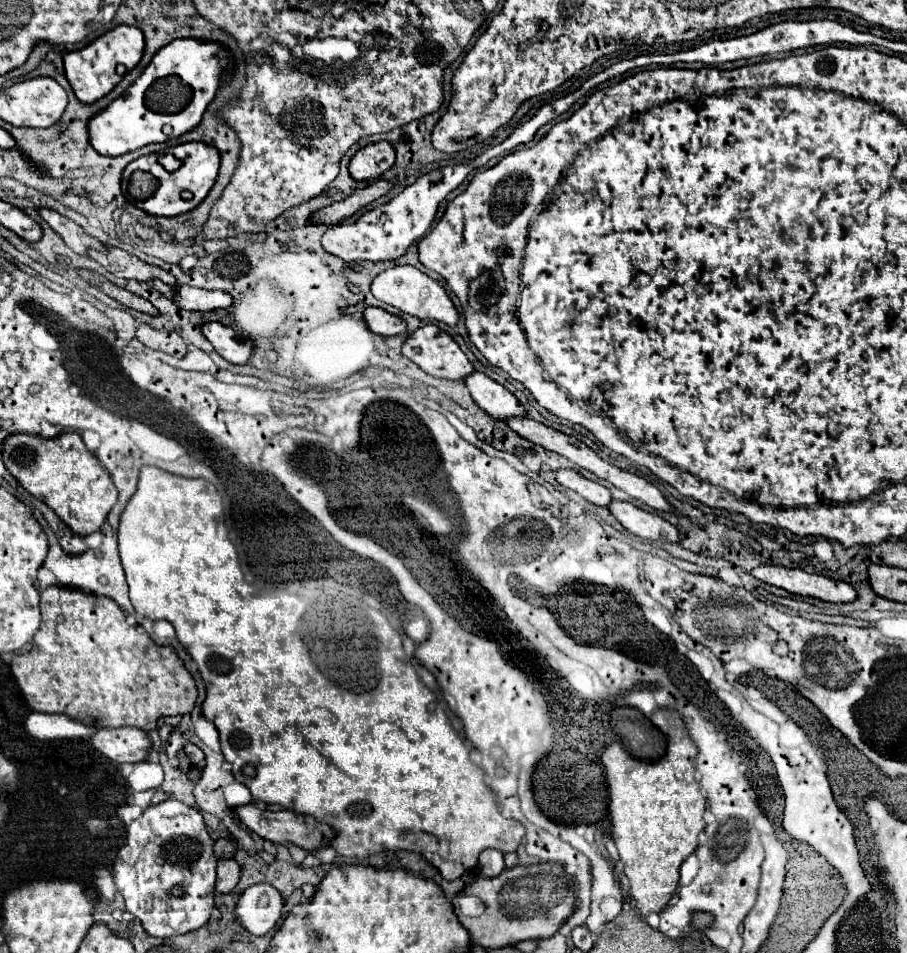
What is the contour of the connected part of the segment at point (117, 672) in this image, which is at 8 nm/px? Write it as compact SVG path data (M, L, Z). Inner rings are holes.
M50 586L40 596L42 624L34 636L34 646L28 654L14 656L10 664L29 708L66 714L96 728L134 726L146 732L154 730L162 716L184 716L192 712L198 690L176 650L172 646L158 646L142 626L130 626L124 610L114 600L62 586Z

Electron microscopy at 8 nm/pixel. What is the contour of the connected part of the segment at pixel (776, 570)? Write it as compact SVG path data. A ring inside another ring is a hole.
M758 566L750 572L754 578L784 588L790 594L812 596L826 602L854 602L856 590L840 580L826 578L822 574L808 574L800 568L784 568L784 566Z

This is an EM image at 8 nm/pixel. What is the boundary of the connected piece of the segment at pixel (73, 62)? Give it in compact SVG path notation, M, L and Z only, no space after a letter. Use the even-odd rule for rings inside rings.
M116 26L110 32L96 38L94 42L90 42L88 46L68 52L64 56L64 68L66 68L66 78L68 78L76 98L80 102L92 104L92 102L100 100L102 96L106 96L120 82L116 66L124 64L128 70L132 70L140 62L142 52L144 52L144 36L134 26Z

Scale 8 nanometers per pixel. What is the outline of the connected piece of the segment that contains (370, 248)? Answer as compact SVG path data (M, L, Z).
M550 104L542 106L532 120L528 120L526 124L522 124L520 128L516 128L502 144L498 144L496 148L490 148L488 152L484 152L482 156L478 156L476 160L468 162L468 164L456 164L456 166L446 166L446 168L438 168L438 170L430 170L428 174L420 176L412 186L406 186L396 198L392 198L388 204L384 206L378 206L370 212L366 212L364 216L360 216L360 220L356 220L354 224L336 224L336 226L330 226L324 236L322 236L322 246L326 252L346 260L346 262L352 262L352 260L396 260L400 258L408 246L416 240L420 240L434 216L436 216L436 206L448 196L448 192L452 192L454 188L458 188L466 176L474 170L474 168L480 168L484 166L490 158L494 156L504 156L506 152L514 150L516 146L520 144L528 144L532 142L536 130L540 126L544 126L546 122L550 122L554 118L554 108Z

